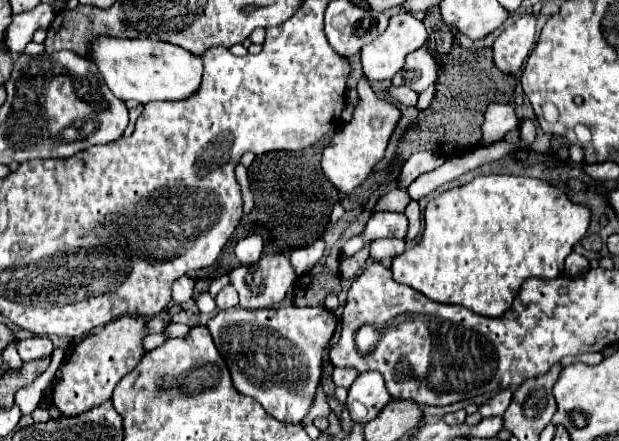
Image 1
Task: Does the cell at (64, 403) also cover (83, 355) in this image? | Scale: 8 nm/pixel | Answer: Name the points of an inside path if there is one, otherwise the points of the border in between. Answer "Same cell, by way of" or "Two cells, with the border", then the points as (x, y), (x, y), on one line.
Same cell, by way of (69, 381)

